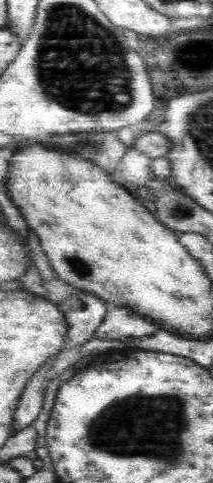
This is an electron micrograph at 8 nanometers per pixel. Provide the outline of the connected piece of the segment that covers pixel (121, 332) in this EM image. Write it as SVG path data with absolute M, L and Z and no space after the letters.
M111 305L107 316L93 330L91 339L95 341L112 341L121 339L145 340L163 330L164 324L156 318L150 318L135 312L128 306Z

